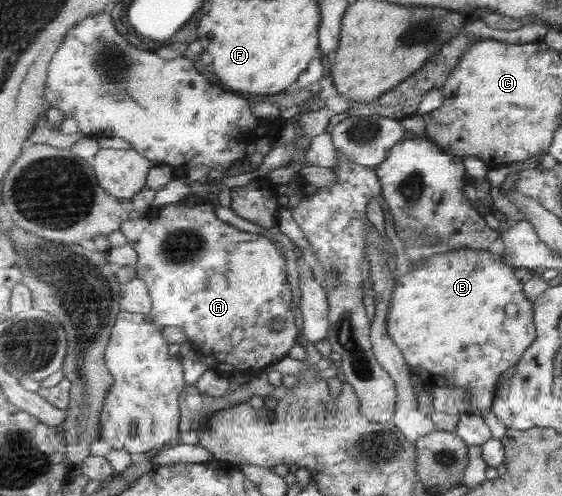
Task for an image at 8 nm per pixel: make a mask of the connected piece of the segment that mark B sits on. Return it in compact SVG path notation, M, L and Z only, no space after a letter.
M447 251L443 253L435 253L430 257L423 258L415 264L410 272L404 276L398 277L396 280L397 289L392 297L392 304L389 314L389 333L394 340L394 343L400 348L400 351L405 356L405 359L411 365L411 370L414 371L422 379L423 386L436 387L464 387L471 394L470 412L476 413L485 408L492 408L495 401L494 386L500 380L500 376L512 368L517 366L520 359L534 344L537 338L537 328L535 326L535 306L534 302L524 294L524 284L520 282L520 278L516 276L518 271L513 266L507 263L503 254L494 255L494 252L489 251Z

